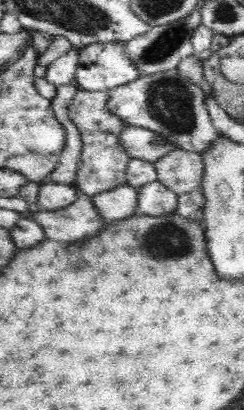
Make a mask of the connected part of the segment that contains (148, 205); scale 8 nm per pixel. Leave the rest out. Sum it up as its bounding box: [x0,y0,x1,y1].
[135,180,178,217]

